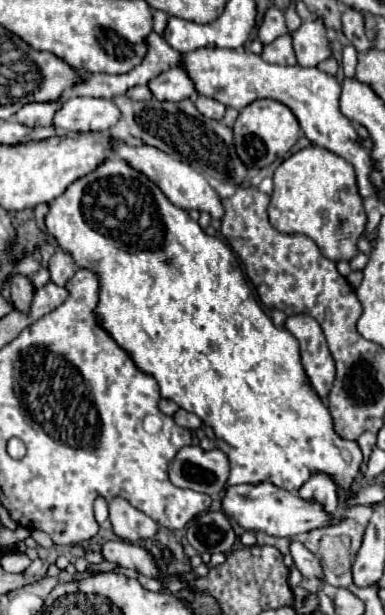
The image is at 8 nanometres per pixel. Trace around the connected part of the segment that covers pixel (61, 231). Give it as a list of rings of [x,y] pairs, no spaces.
[[[116,155],[104,159],[104,163],[100,163],[98,169],[94,169],[92,173],[74,181],[74,187],[68,187],[60,197],[56,197],[50,203],[50,209],[44,217],[44,225],[46,225],[48,233],[58,241],[60,249],[66,251],[80,269],[92,271],[92,275],[98,279],[100,291],[98,291],[98,305],[94,309],[98,325],[130,355],[130,359],[142,373],[152,375],[158,381],[162,399],[170,399],[178,407],[182,407],[190,413],[196,413],[202,419],[202,423],[206,423],[208,427],[214,429],[216,443],[220,441],[220,449],[230,457],[230,479],[227,481],[227,486],[240,485],[240,483],[248,483],[248,485],[272,483],[286,491],[294,491],[294,489],[300,489],[314,475],[314,471],[330,471],[330,476],[336,481],[338,487],[341,487],[338,488],[339,490],[350,490],[354,477],[360,473],[360,463],[362,463],[362,453],[360,453],[358,443],[340,439],[334,433],[334,425],[332,425],[328,407],[306,383],[296,337],[292,333],[288,333],[284,327],[276,327],[270,321],[270,317],[260,309],[260,305],[256,303],[256,299],[252,295],[252,289],[248,287],[248,283],[244,279],[244,273],[240,269],[236,255],[230,251],[230,247],[222,239],[206,235],[202,231],[202,227],[198,225],[198,221],[194,221],[188,215],[188,211],[172,205],[168,201],[168,197],[146,175],[132,169],[130,165],[126,165],[126,161],[122,161]]]

